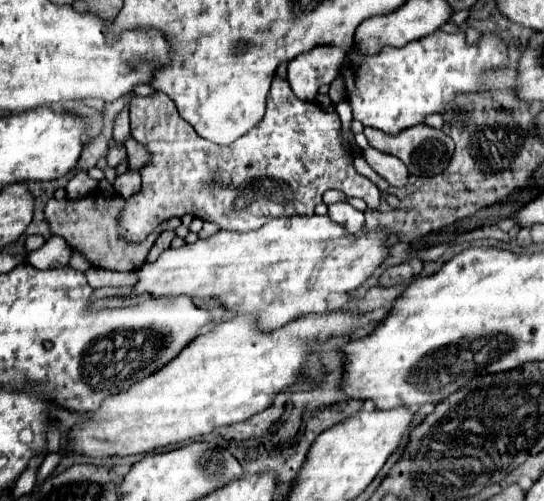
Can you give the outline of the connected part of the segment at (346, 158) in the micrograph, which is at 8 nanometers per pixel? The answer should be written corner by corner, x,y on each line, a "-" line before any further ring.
275,77
269,97
265,117
243,137
239,137
229,147
215,145
195,133
195,129
179,115
175,103
165,93
155,93
153,97
133,97
131,101
131,135
135,141
145,145
151,153
149,165
139,173
143,177
141,191
125,201
123,217
119,217
121,237
129,243
141,243
145,237
165,219
183,217
191,213
203,221
213,221
225,225
227,231
253,231
275,217
291,215
313,215
317,203
329,189
343,191
347,197
363,199
371,209
381,203
381,191
353,167
353,155
341,147
341,121
335,111
325,111
311,101
301,101
289,89
285,79

